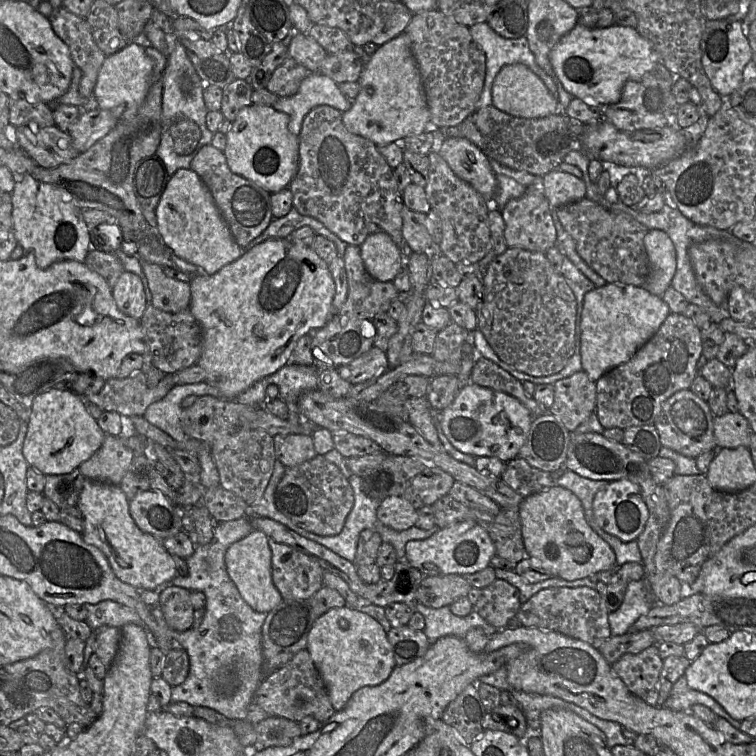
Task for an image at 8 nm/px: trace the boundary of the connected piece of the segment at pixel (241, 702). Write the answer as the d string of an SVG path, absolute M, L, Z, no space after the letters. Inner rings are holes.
M241 518L234 521L215 522L213 539L210 543L196 544L194 553L185 559L188 572L186 575L178 575L167 586L176 585L189 591L200 591L206 598L205 616L199 627L192 627L186 631L171 629L165 620L161 610L159 592L157 590L143 590L144 603L150 608L151 614L173 643L183 648L189 656L190 670L186 680L179 686L172 687L171 703L185 702L192 707L206 707L215 710L228 719L246 720L247 707L253 701L253 696L262 678L260 668L263 664L262 654L262 627L268 613L253 610L241 597L239 590L228 575L225 565L225 553L230 545L247 536L255 528L249 518ZM235 672L241 674L237 679Z

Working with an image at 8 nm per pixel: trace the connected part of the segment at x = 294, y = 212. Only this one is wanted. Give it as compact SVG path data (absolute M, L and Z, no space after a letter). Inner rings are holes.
M294 206L289 213L281 218L274 218L268 227L252 242L249 243L248 249L272 238L288 238L291 233L302 226L311 227L316 234L326 237L335 243L338 256L344 256L345 250L349 244L341 240L336 234L331 232L319 220L302 215Z

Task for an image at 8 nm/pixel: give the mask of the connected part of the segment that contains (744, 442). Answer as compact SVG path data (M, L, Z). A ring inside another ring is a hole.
M728 411L714 417L714 437L717 448L749 447L752 429L748 420L739 412Z

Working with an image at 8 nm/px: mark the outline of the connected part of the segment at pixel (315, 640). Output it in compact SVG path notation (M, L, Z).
M349 606L332 608L316 620L308 635L307 650L337 712L360 688L385 682L397 666L384 628L370 615Z

